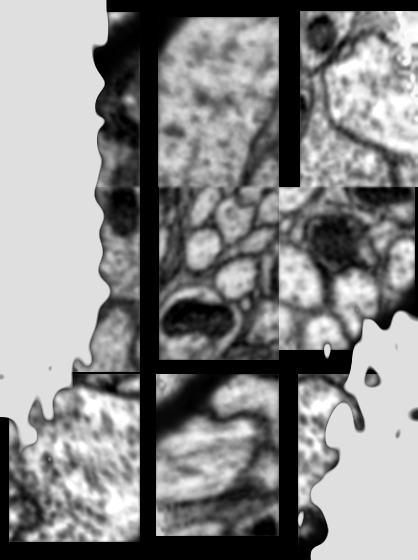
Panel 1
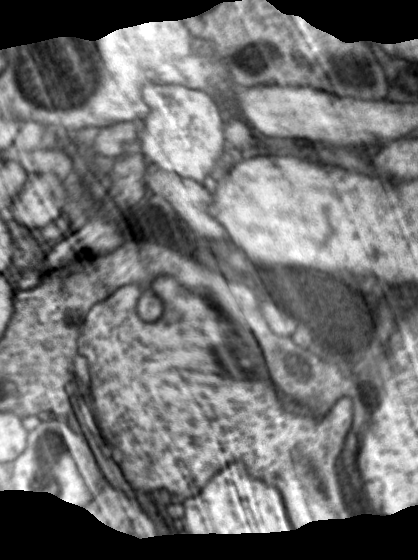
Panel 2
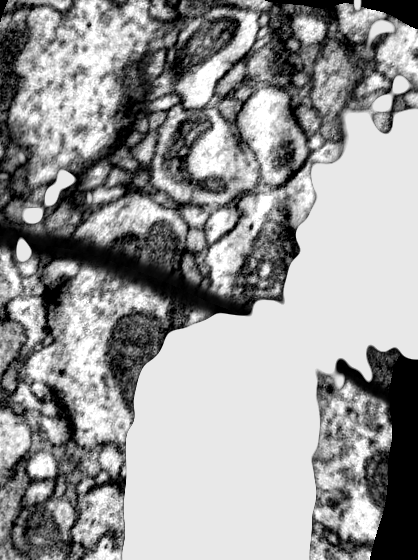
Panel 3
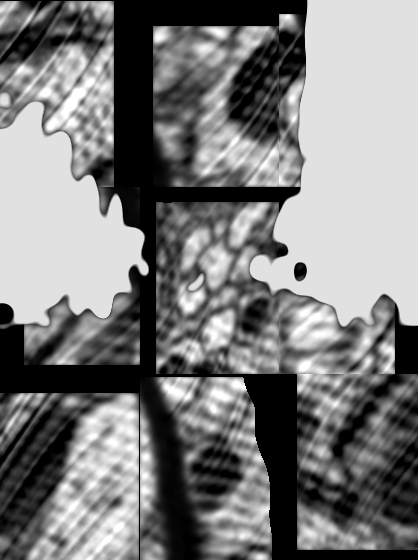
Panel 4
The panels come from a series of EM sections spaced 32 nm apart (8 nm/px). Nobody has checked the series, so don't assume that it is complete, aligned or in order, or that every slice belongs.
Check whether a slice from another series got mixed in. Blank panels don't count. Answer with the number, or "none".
3

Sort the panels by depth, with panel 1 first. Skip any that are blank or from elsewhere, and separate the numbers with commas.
1, 2, 4

